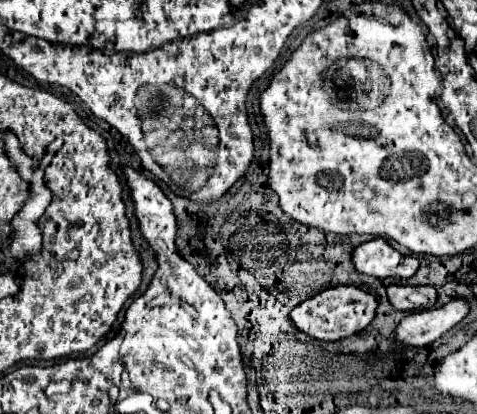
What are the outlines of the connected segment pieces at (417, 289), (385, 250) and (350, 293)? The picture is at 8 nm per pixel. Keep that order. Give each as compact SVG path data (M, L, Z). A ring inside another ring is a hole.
M391 284L387 286L387 298L395 310L413 312L413 310L423 310L423 308L433 308L437 300L437 292L433 286Z
M383 238L353 248L351 262L357 272L375 278L411 278L419 266L415 256L403 256Z
M335 286L305 300L291 312L293 324L315 340L341 340L361 332L375 318L377 300L357 286Z

